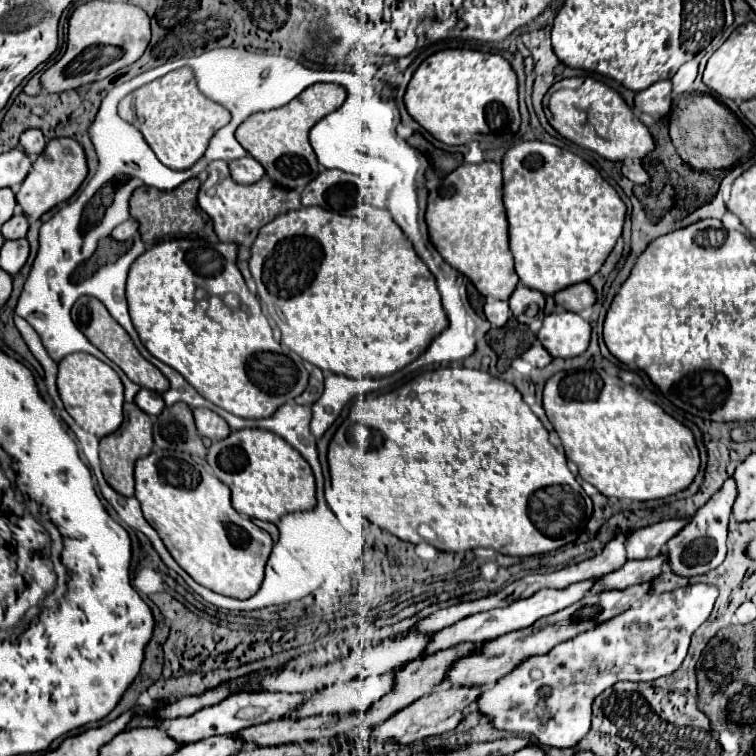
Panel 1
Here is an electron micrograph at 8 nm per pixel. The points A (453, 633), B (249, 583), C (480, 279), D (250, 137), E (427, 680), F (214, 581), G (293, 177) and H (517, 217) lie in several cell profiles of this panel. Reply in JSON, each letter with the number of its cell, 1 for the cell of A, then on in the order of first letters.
{"A":1,"B":2,"C":3,"D":4,"E":5,"F":2,"G":4,"H":6}

